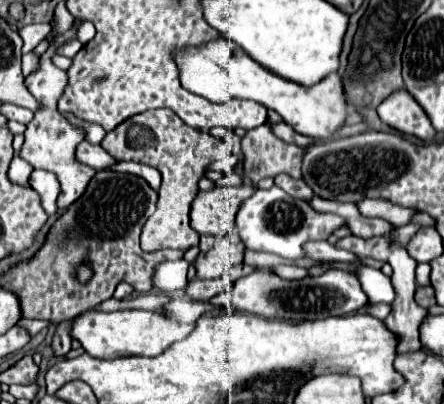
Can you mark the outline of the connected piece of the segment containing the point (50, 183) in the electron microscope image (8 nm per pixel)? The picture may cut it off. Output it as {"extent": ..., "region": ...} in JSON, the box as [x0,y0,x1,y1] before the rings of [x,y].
{"extent":[28,170,60,214],"region":[[[34,170],[34,172],[30,174],[28,184],[40,194],[42,208],[44,208],[48,214],[56,214],[56,210],[58,210],[56,198],[58,198],[58,194],[60,194],[60,184],[58,184],[56,176],[52,176],[50,172],[44,172],[44,170]]]}

